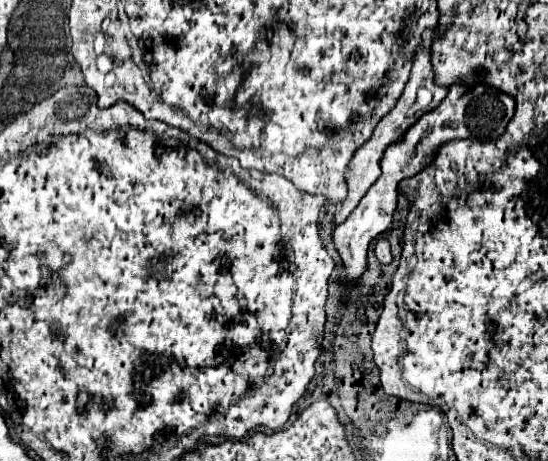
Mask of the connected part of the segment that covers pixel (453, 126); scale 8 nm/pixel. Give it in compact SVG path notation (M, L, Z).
M455 83L455 85L451 85L447 99L443 99L439 107L425 113L403 135L401 141L395 141L387 147L387 151L381 159L381 171L383 171L381 177L367 191L367 195L357 205L357 209L347 217L347 221L337 225L333 231L335 247L343 259L343 265L347 267L347 273L345 273L347 283L359 279L359 275L367 267L369 243L391 225L393 211L397 207L397 197L399 197L399 183L407 177L417 175L427 165L431 165L443 143L449 143L455 139L473 139L473 141L481 141L481 143L499 139L505 133L509 121L513 119L513 111L515 111L515 97L511 97L495 87L481 85L481 83L477 83L477 85Z

